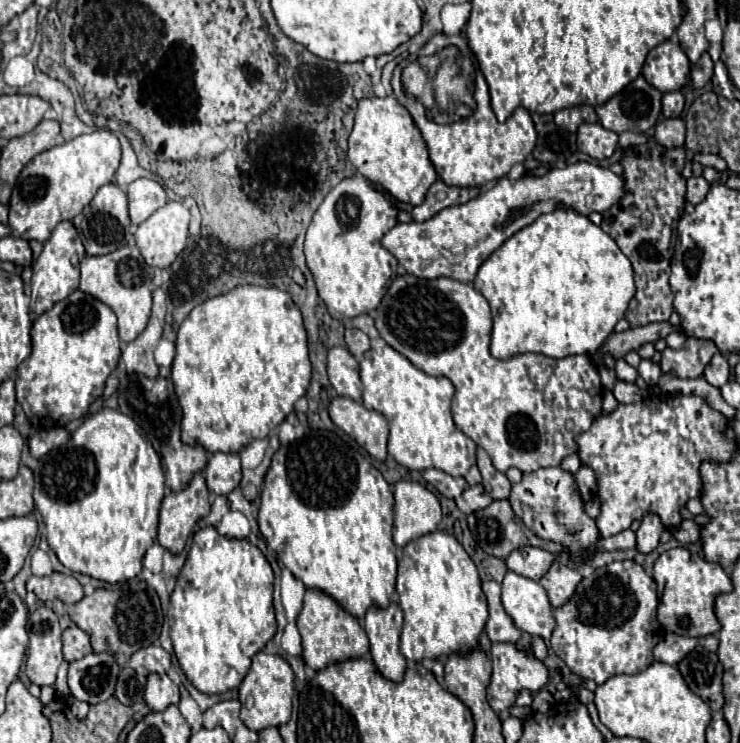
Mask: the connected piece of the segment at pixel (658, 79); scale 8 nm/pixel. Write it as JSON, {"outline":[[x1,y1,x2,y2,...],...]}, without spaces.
{"outline":[[667,40,653,48,645,60,643,76,659,92,681,90,691,82,691,62,677,40]]}

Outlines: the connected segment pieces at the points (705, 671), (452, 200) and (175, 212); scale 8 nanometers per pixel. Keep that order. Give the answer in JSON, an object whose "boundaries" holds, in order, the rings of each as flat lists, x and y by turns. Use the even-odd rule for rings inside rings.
{"boundaries":[[[697,646,685,660,679,662,679,672,685,678,687,686,705,700,713,714,719,714,723,708,723,666,717,660,715,652]],[[437,180,429,192,423,204,415,206,411,216,415,222,425,222,429,218,433,218,435,214,439,214,443,208,449,206,457,206,457,204,465,204,471,198,479,196,481,190,479,188,459,188,459,186,447,186,443,180]],[[167,200,165,206,155,210,135,232,135,242,145,262,153,268,169,268,187,244,187,226,189,226,189,210,181,202]]]}

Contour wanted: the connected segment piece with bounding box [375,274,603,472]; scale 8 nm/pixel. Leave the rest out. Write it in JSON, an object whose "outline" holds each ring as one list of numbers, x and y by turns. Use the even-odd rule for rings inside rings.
{"outline":[[401,274,393,280,375,312,375,328,391,348,425,374,445,376,453,382,455,396,451,400,451,412,455,426,491,456,493,466,499,472,505,472,511,466,521,472,559,466,565,456,577,450,575,436,589,430,593,418,601,414,603,396,599,372,589,356,575,354,561,360,543,354,517,354,509,360,491,356,491,310,473,284,453,278,423,280,413,274]]}

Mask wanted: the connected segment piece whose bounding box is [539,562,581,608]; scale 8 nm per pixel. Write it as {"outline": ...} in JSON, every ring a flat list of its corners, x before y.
{"outline":[[555,562,539,582,547,590,551,598,551,606,559,608,575,594,577,584,581,582,581,574,573,568,563,566,561,562]]}

